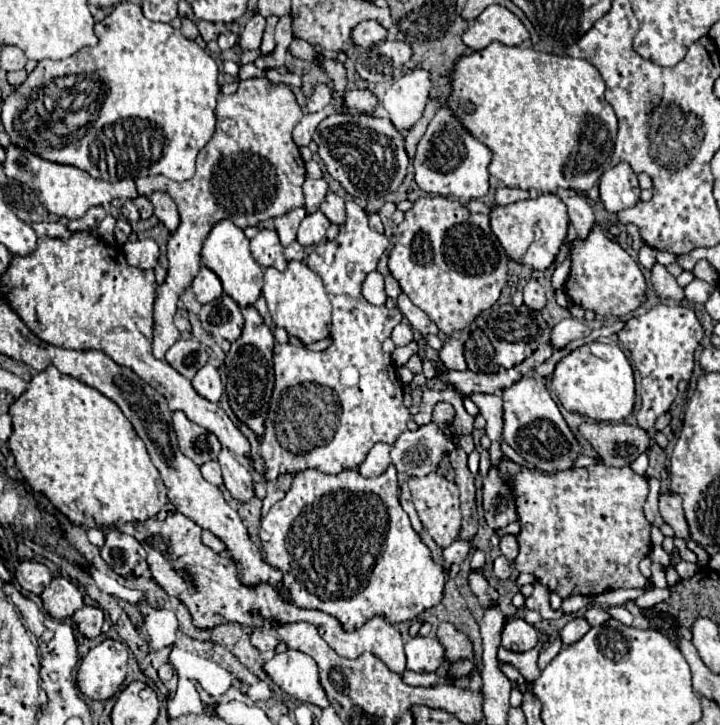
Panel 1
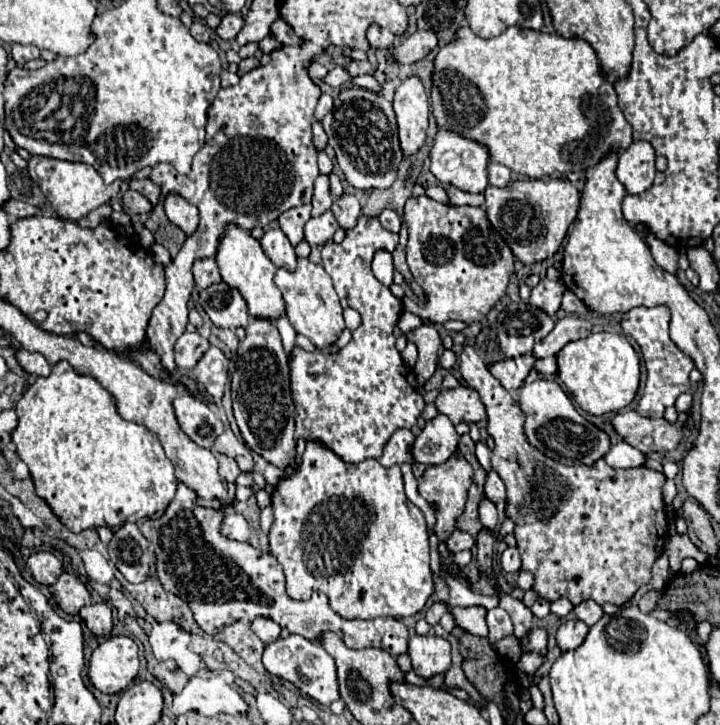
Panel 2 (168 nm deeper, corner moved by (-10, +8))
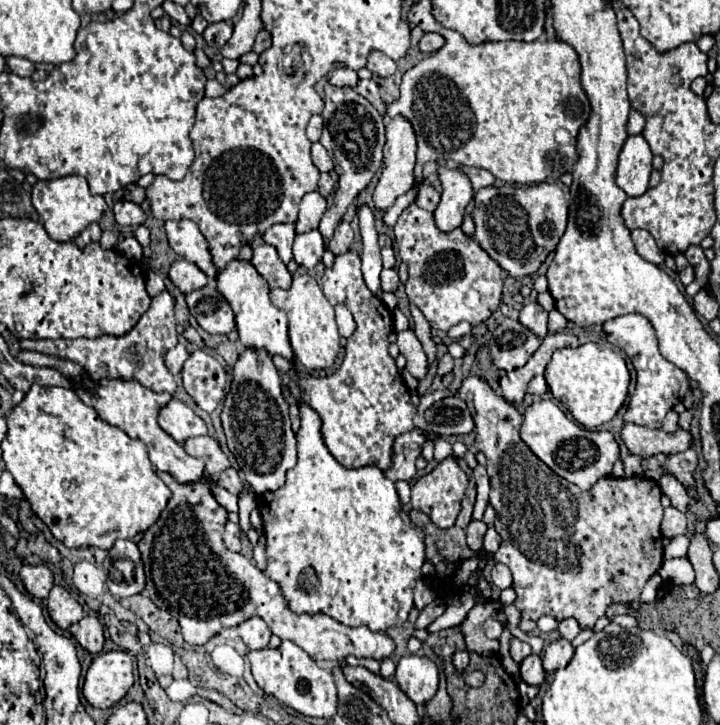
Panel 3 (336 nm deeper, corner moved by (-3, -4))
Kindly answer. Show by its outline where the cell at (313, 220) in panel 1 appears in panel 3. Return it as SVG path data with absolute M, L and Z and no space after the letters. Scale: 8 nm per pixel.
M318 230L298 234L294 238L294 260L304 268L314 268L324 254L324 240Z

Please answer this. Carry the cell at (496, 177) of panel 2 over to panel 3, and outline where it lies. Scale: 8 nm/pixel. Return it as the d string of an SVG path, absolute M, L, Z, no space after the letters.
M460 166L462 172L466 172L466 176L470 178L474 190L480 190L480 188L486 188L486 186L492 186L494 184L494 176L484 170L484 168L472 168L472 166Z

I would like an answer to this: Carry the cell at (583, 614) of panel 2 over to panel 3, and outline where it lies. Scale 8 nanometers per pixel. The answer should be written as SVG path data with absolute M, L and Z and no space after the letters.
M566 618L558 624L558 632L560 632L560 638L566 638L566 640L572 640L576 638L576 634L580 632L580 626L574 618Z

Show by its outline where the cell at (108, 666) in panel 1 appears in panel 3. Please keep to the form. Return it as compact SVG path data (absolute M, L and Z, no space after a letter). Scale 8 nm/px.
M122 650L98 654L84 678L82 694L94 708L112 708L134 684L132 658Z

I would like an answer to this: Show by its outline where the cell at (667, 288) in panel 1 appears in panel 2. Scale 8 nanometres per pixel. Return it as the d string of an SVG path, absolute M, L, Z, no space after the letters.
M647 234L645 236L645 242L647 242L647 246L649 246L649 250L651 250L651 254L653 254L653 258L655 258L655 262L665 270L665 272L671 272L671 274L677 274L677 252L675 252L675 248L671 248L671 246L667 246L663 240L659 240L657 236L653 236L653 234Z

